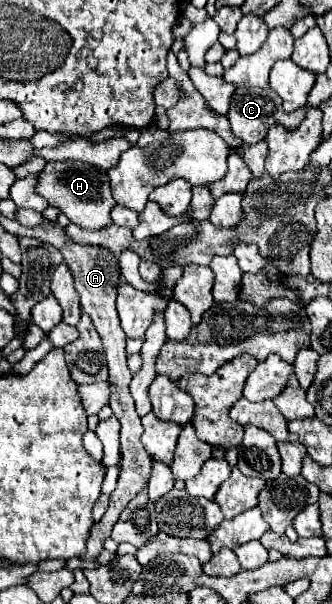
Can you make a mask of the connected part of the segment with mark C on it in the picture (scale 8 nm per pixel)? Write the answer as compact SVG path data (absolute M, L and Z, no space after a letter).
M237 88L235 94L231 96L231 108L229 108L229 122L233 134L243 142L243 144L257 144L265 140L269 128L273 124L283 124L285 128L295 128L303 120L303 108L291 114L285 114L281 108L279 96L271 88Z

